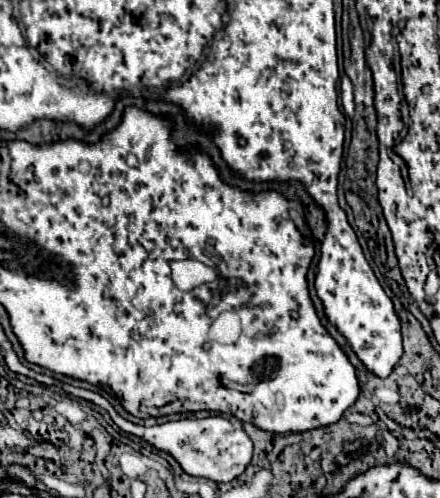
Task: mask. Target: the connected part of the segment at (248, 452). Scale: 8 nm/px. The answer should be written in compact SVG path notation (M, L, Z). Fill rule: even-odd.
M68 384L68 394L74 396L74 398L88 400L88 402L104 408L110 414L110 418L114 420L114 424L118 424L120 430L130 432L130 434L146 440L148 444L156 446L158 450L168 452L170 456L176 458L178 464L182 464L184 472L190 474L190 476L200 476L200 478L208 478L208 480L214 480L214 482L230 482L236 476L240 476L252 460L252 440L246 436L246 432L242 428L234 428L228 418L222 418L222 416L182 418L182 420L176 420L176 422L166 422L166 424L146 428L146 426L132 424L130 420L124 420L112 408L112 404L106 398L102 398L100 394L92 392L92 390L84 390L84 388L76 388L76 386Z

